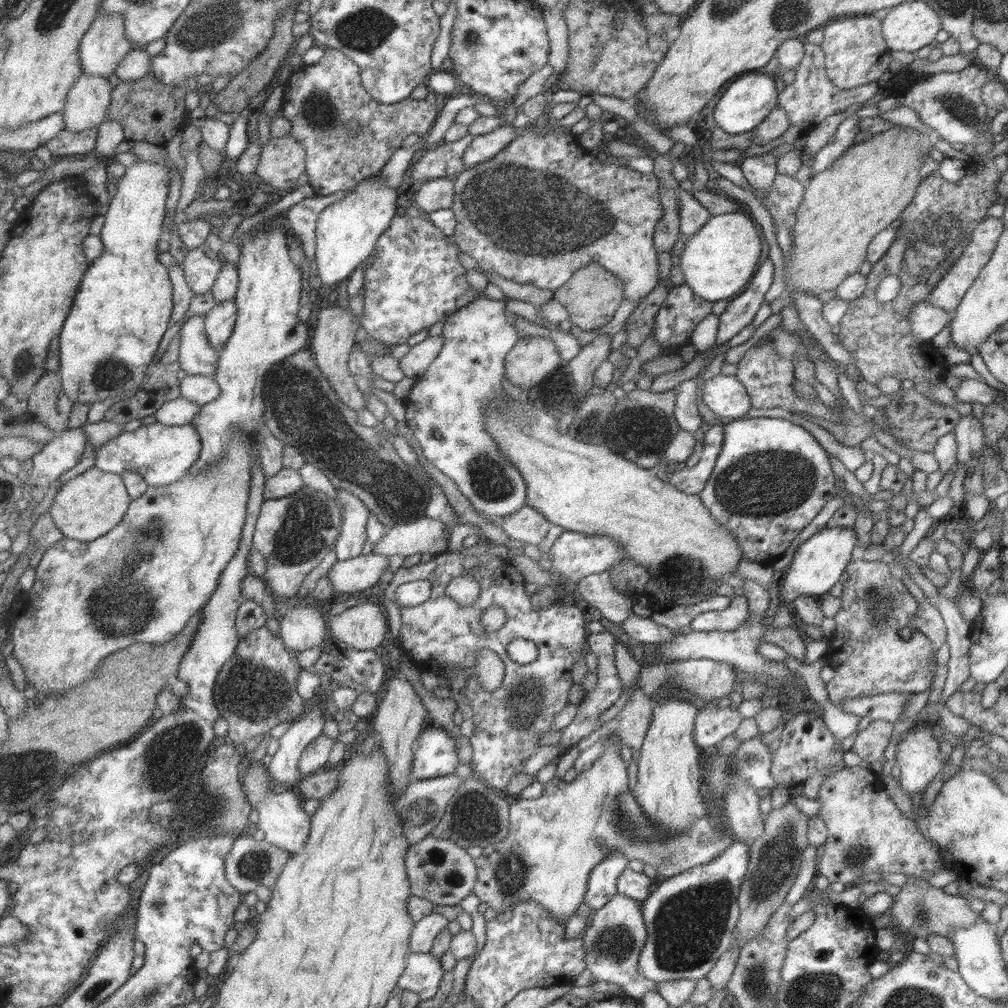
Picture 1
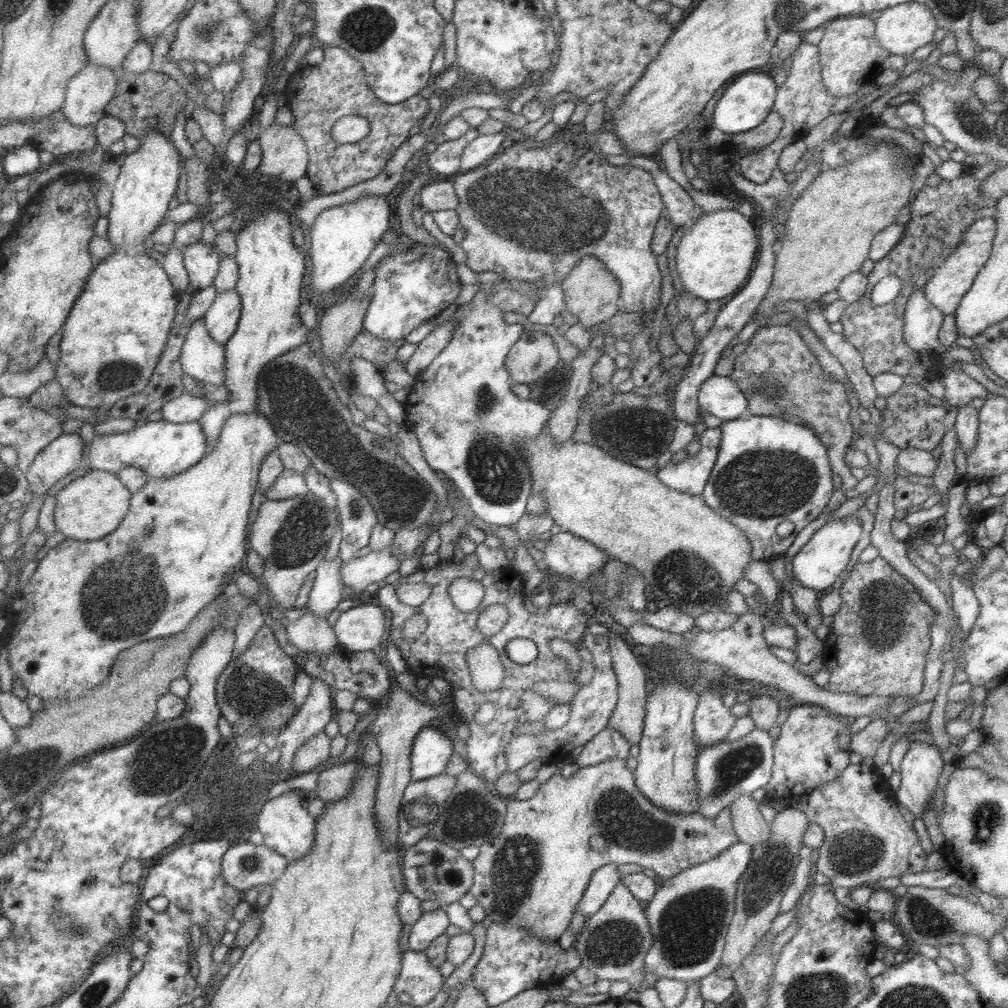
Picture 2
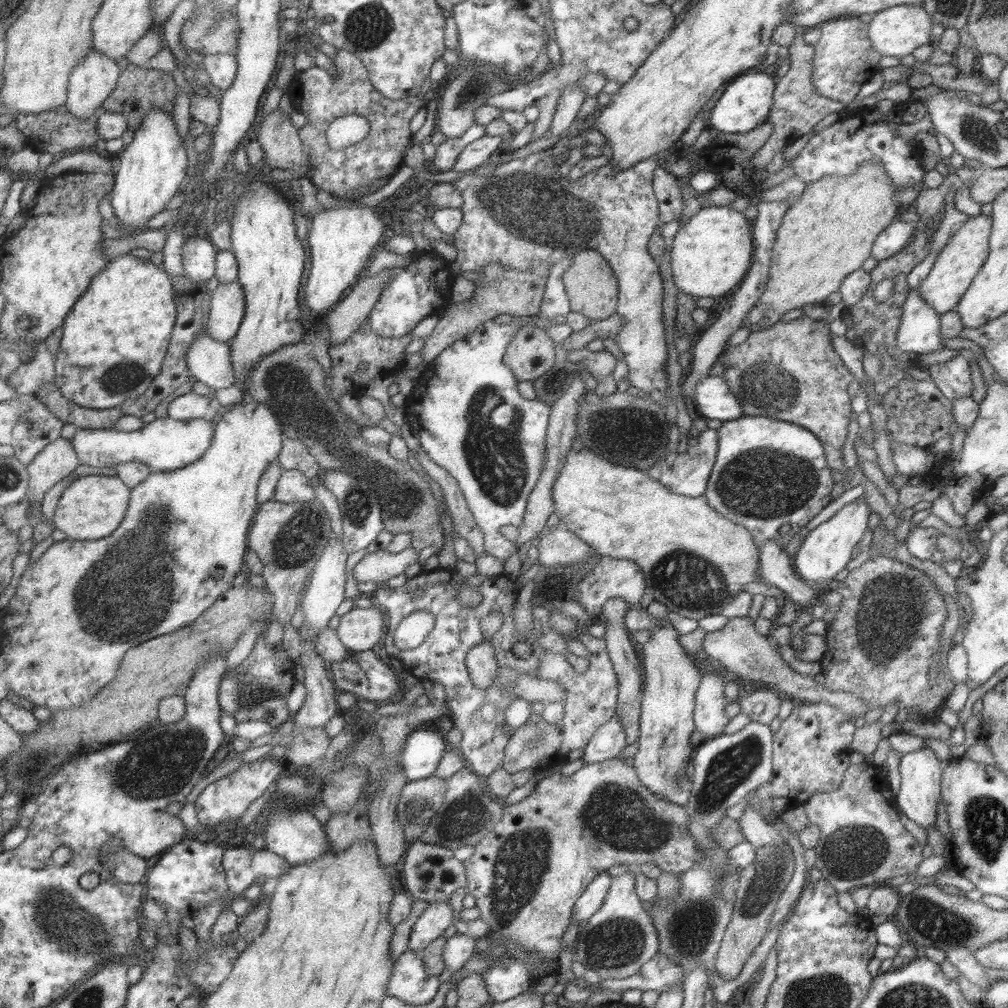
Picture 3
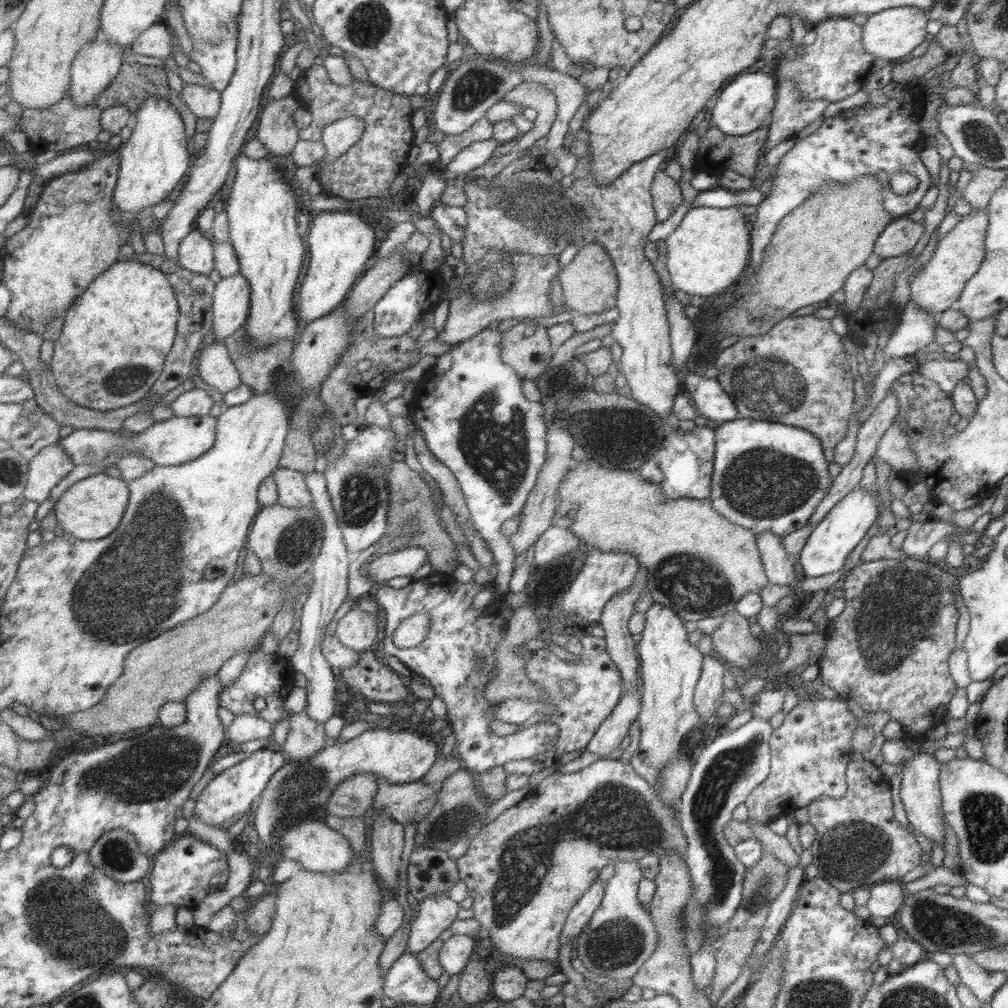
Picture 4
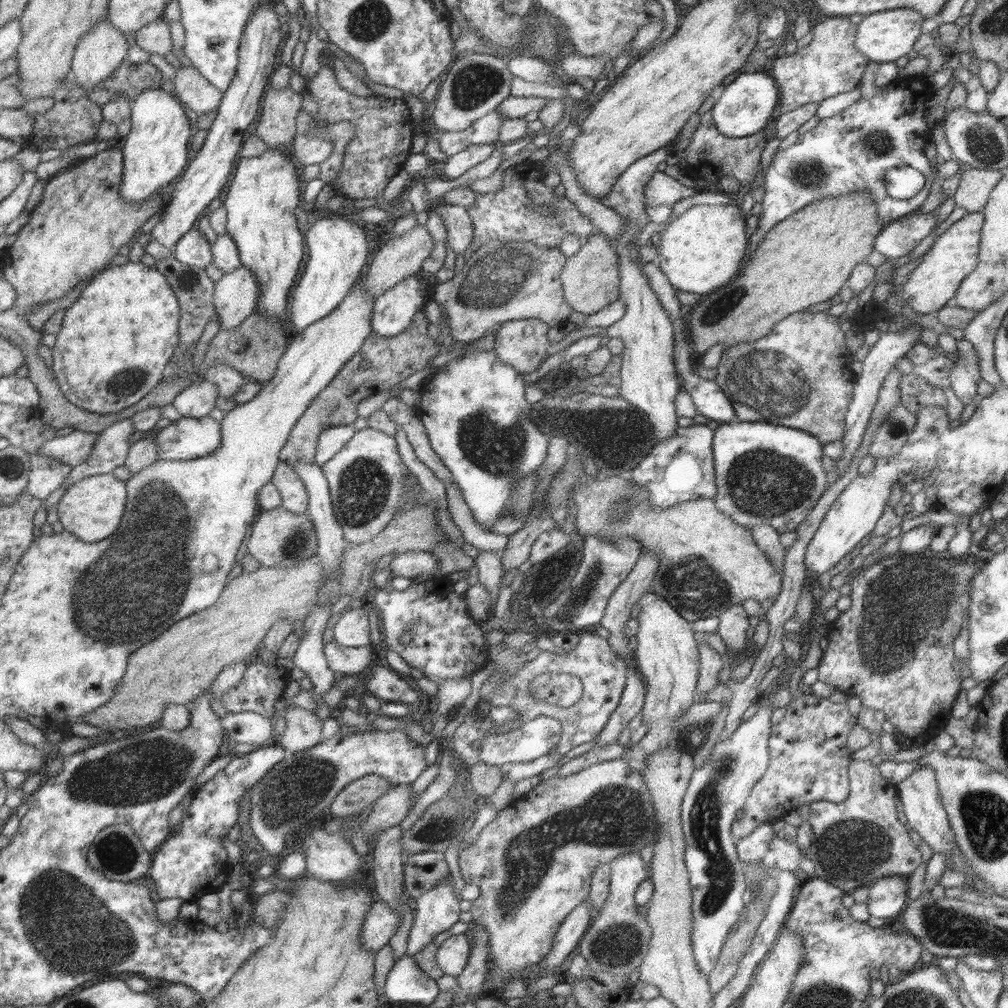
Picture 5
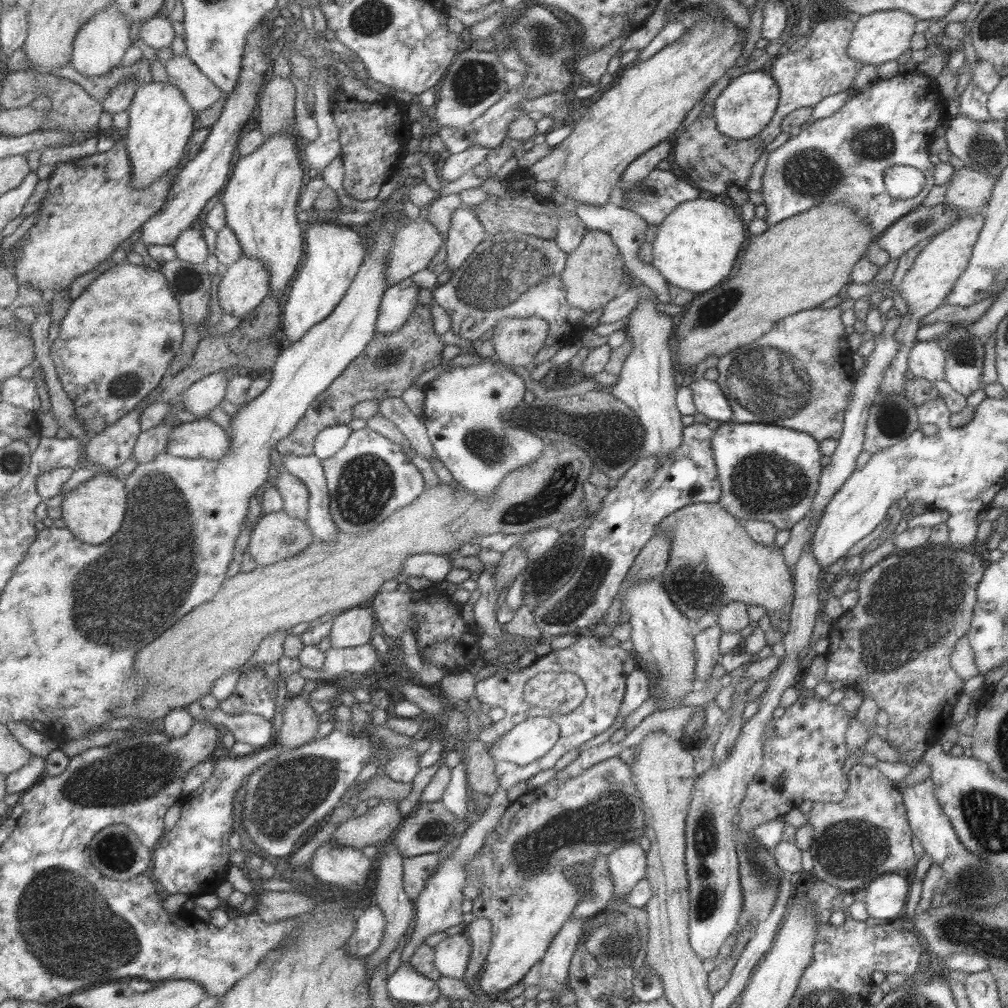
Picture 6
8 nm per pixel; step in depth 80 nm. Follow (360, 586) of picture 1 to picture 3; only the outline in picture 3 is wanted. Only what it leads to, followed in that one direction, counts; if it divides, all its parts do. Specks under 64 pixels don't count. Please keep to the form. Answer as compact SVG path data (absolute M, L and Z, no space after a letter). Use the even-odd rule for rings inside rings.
M412 545L397 553L381 549L365 553L351 569L351 574L356 582L375 582L378 585L385 585L388 578L403 574L409 564L416 562L418 550L418 547Z

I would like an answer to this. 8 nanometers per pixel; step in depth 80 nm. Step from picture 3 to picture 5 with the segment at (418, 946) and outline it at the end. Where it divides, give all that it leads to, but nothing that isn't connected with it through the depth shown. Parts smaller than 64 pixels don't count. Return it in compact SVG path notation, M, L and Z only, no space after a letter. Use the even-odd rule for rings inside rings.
M449 875L415 900L415 916L407 938L404 953L412 957L427 944L432 943L437 934L447 931L458 920L460 902L453 893L452 878Z

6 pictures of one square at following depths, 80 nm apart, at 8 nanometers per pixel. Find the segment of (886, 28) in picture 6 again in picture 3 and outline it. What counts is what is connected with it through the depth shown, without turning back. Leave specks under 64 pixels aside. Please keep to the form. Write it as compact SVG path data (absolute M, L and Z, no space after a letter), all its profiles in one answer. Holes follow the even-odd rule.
M921 4L888 6L875 13L871 21L868 22L867 38L871 42L871 48L877 54L901 58L911 54L921 45L933 43L931 24L932 18Z

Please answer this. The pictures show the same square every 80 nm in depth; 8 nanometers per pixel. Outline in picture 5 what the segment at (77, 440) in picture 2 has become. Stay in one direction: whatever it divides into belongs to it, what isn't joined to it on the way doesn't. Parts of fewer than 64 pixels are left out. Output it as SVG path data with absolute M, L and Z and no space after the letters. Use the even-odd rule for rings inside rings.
M39 453L31 455L31 463L33 469L26 490L31 496L42 501L51 496L55 490L59 490L72 473L71 466Z

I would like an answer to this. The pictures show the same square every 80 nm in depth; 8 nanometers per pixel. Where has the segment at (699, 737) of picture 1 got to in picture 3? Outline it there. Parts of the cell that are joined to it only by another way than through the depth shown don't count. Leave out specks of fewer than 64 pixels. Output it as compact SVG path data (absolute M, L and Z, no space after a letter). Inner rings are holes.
M715 673L701 677L694 696L692 719L694 727L701 734L701 742L722 734L729 717L724 708L727 704L723 696L725 679Z

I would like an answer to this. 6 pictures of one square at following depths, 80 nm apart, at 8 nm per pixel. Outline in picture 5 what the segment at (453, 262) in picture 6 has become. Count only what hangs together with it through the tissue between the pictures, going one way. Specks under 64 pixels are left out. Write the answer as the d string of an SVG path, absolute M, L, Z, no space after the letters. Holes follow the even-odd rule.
M443 205L438 208L438 215L446 229L449 246L455 255L462 254L472 237L472 224L466 210L463 206Z

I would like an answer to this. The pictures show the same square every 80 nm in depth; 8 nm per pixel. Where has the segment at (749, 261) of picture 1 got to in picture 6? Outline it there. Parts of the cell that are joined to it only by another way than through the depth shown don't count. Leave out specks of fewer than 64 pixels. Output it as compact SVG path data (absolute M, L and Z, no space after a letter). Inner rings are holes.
M704 194L693 200L678 204L660 222L652 244L651 266L655 267L668 284L689 292L706 293L708 290L721 285L738 265L739 256L745 247L747 236L746 224L742 221L737 209L729 208Z

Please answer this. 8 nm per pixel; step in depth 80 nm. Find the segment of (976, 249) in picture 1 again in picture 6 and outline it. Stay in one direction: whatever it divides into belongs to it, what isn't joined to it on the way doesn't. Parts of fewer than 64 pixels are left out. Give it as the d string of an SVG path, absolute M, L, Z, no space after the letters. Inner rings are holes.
M973 213L968 217L961 217L945 230L937 232L937 235L917 253L913 264L903 275L897 291L906 302L908 309L902 315L900 325L893 335L897 342L900 342L899 350L887 365L879 387L885 395L899 395L904 390L905 371L908 369L907 357L911 347L917 341L916 330L920 327L920 320L944 302L954 282L969 264L972 246L977 240L983 221L983 213Z

